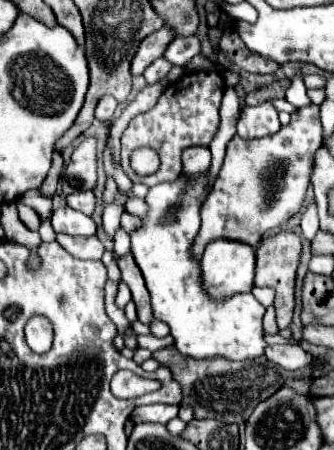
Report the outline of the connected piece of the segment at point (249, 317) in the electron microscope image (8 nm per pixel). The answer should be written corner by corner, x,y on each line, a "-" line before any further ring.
210,171
198,177
180,173
174,181
150,187
144,199
148,213
140,217
142,225
130,233
132,255
150,291
152,313
170,327
170,333
176,339
174,345
182,355
196,359
218,355
232,361
252,359
262,355
266,347
266,341
262,339
262,317
266,309
252,293
240,293
226,301
210,299
200,281
200,259
192,255
192,243
200,231
200,207
208,195
208,175

